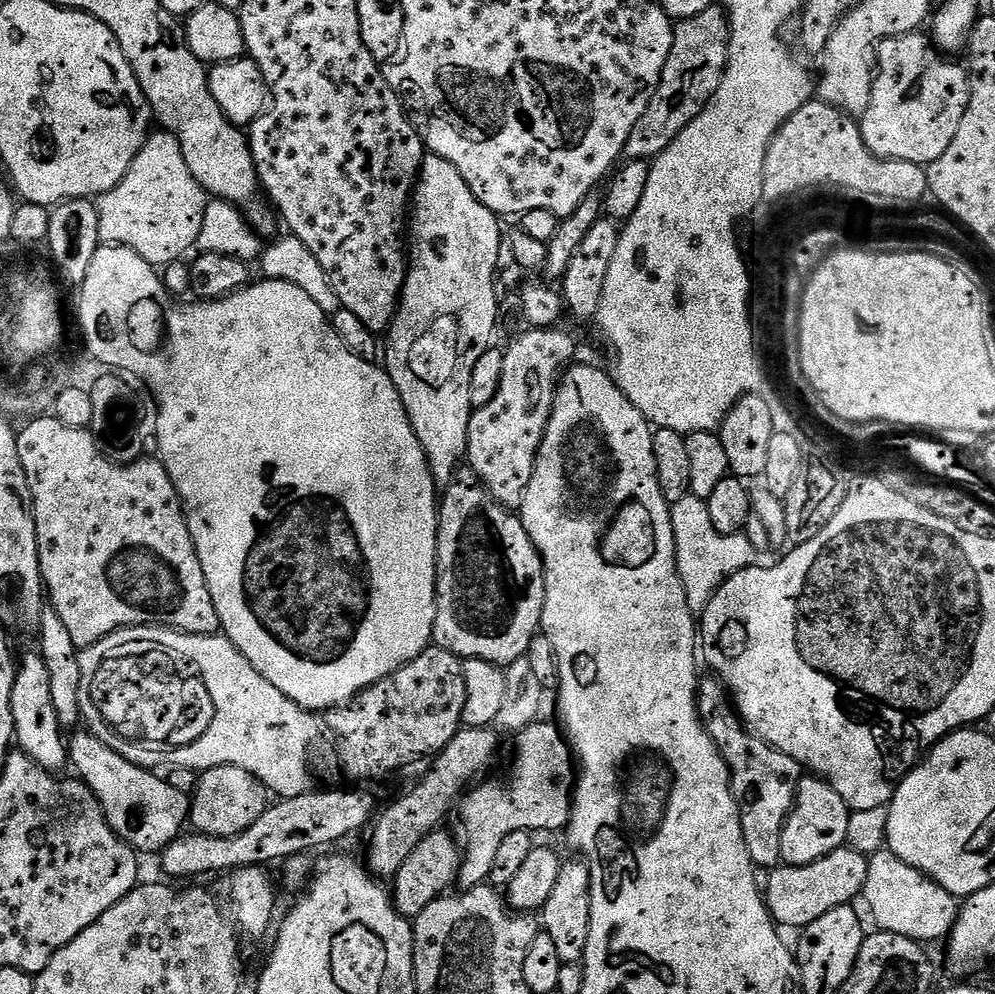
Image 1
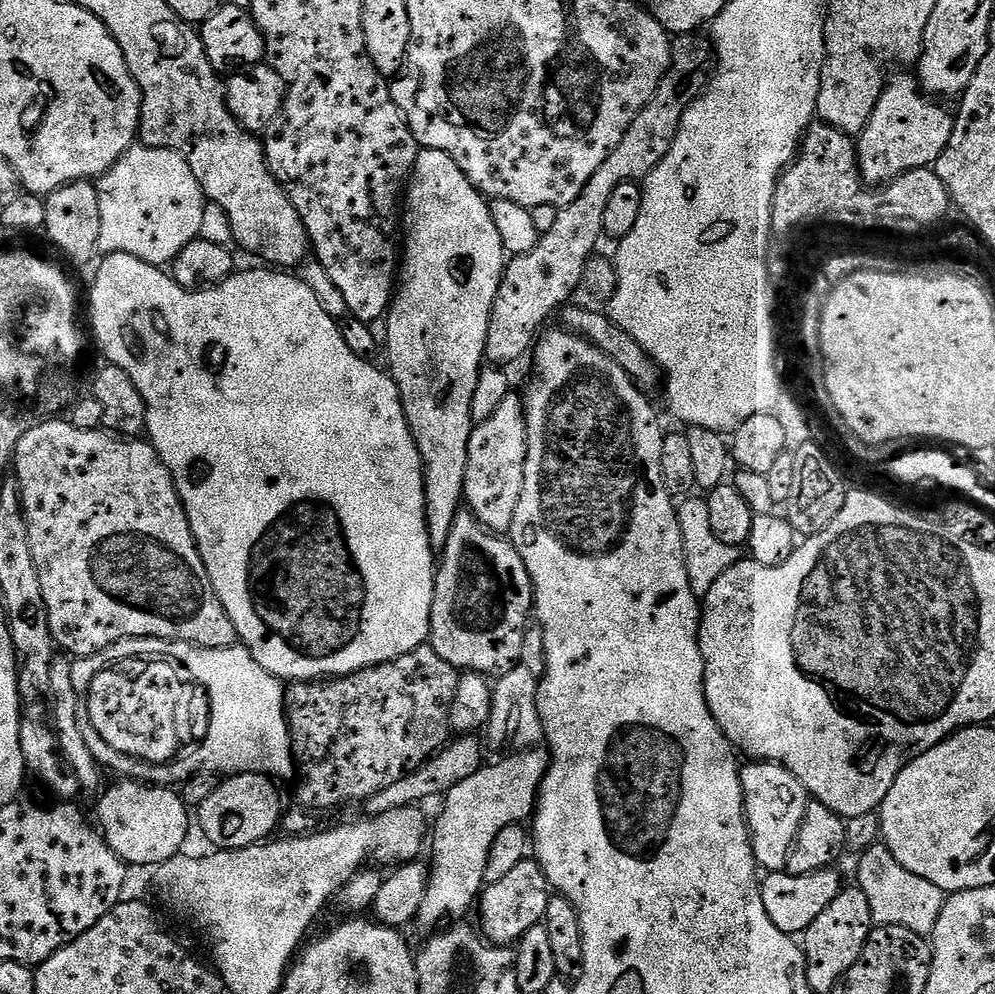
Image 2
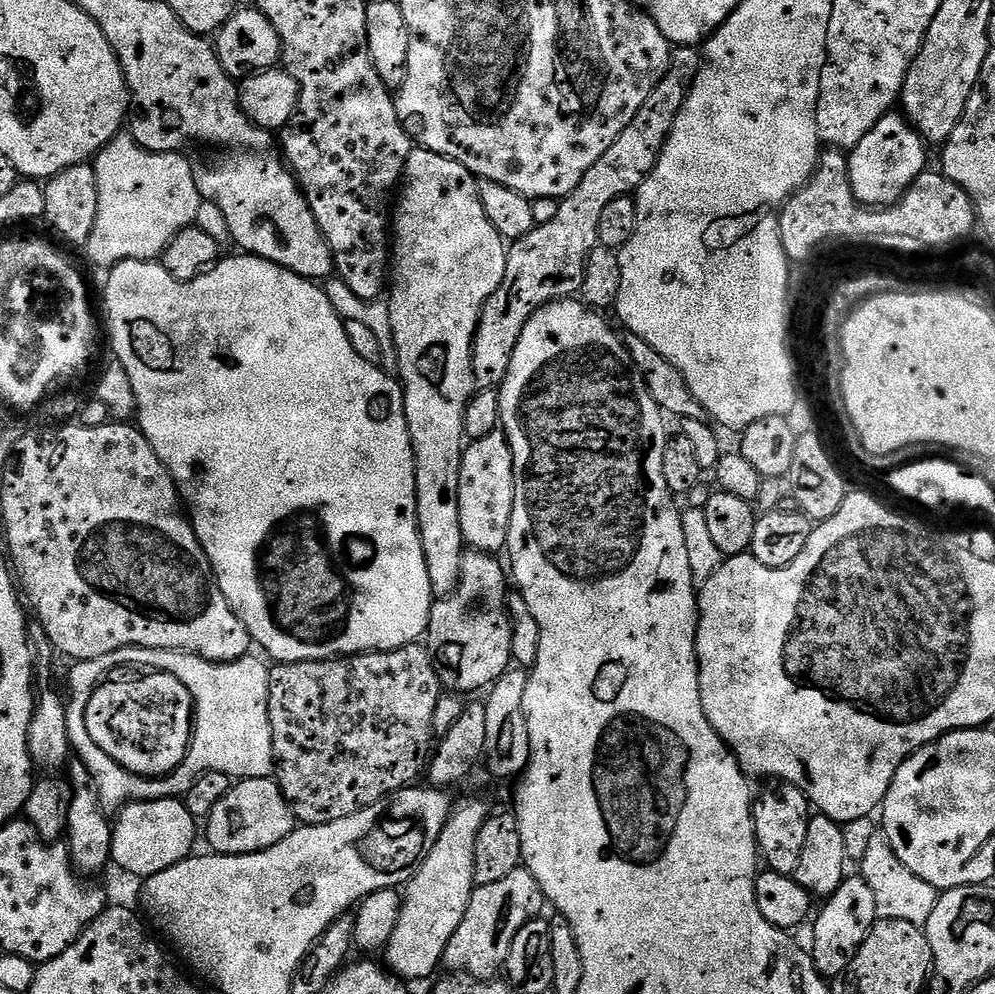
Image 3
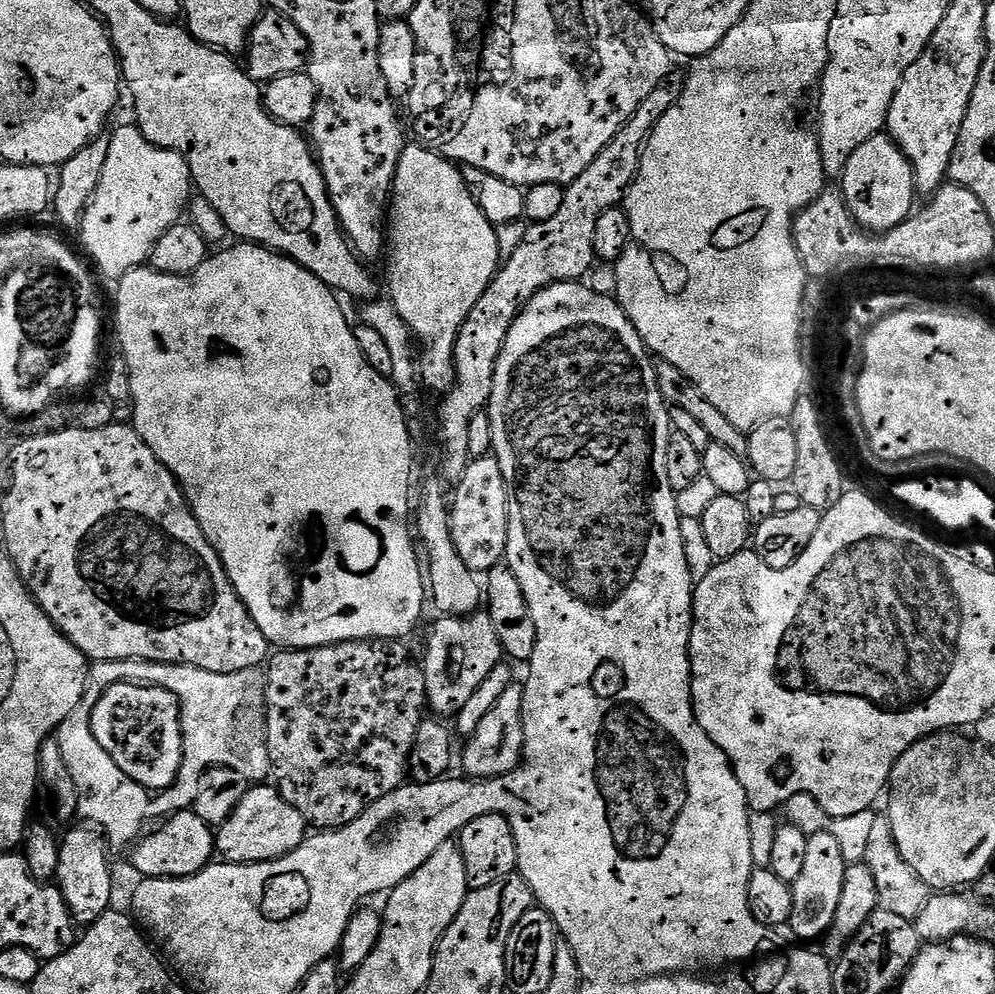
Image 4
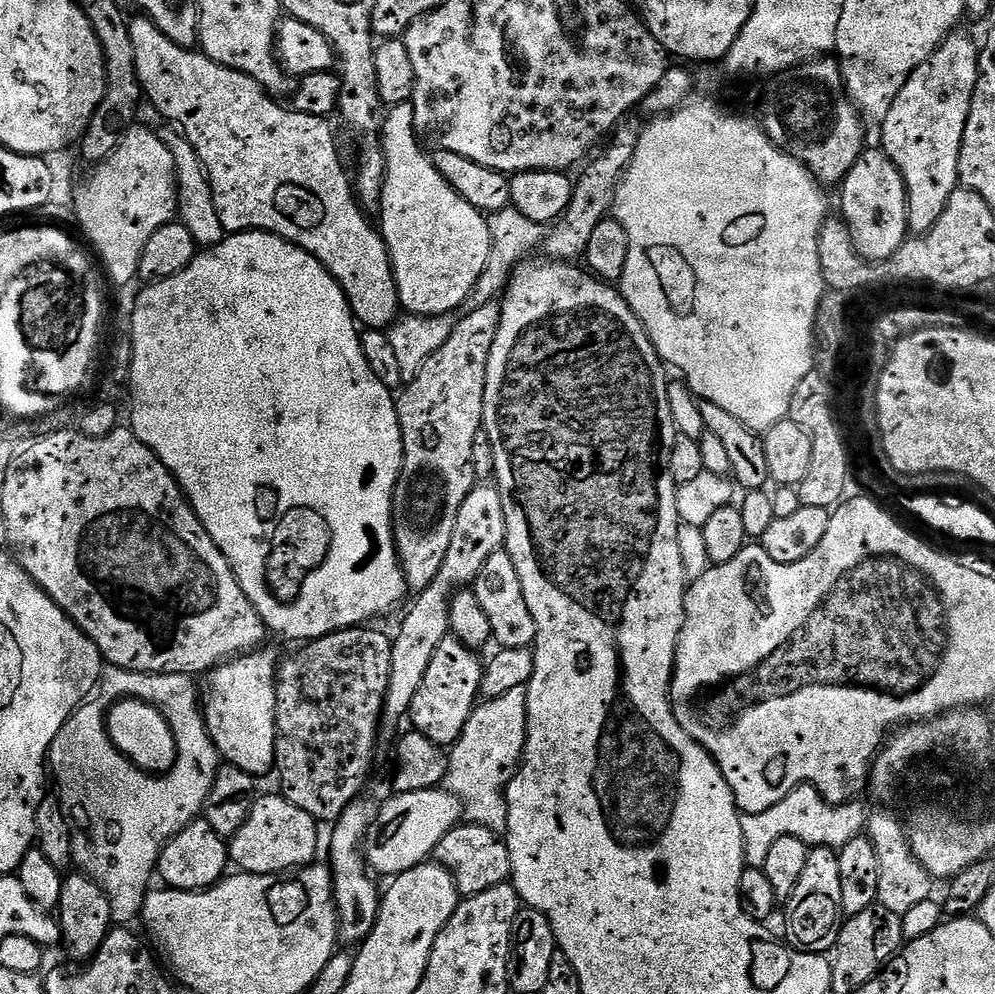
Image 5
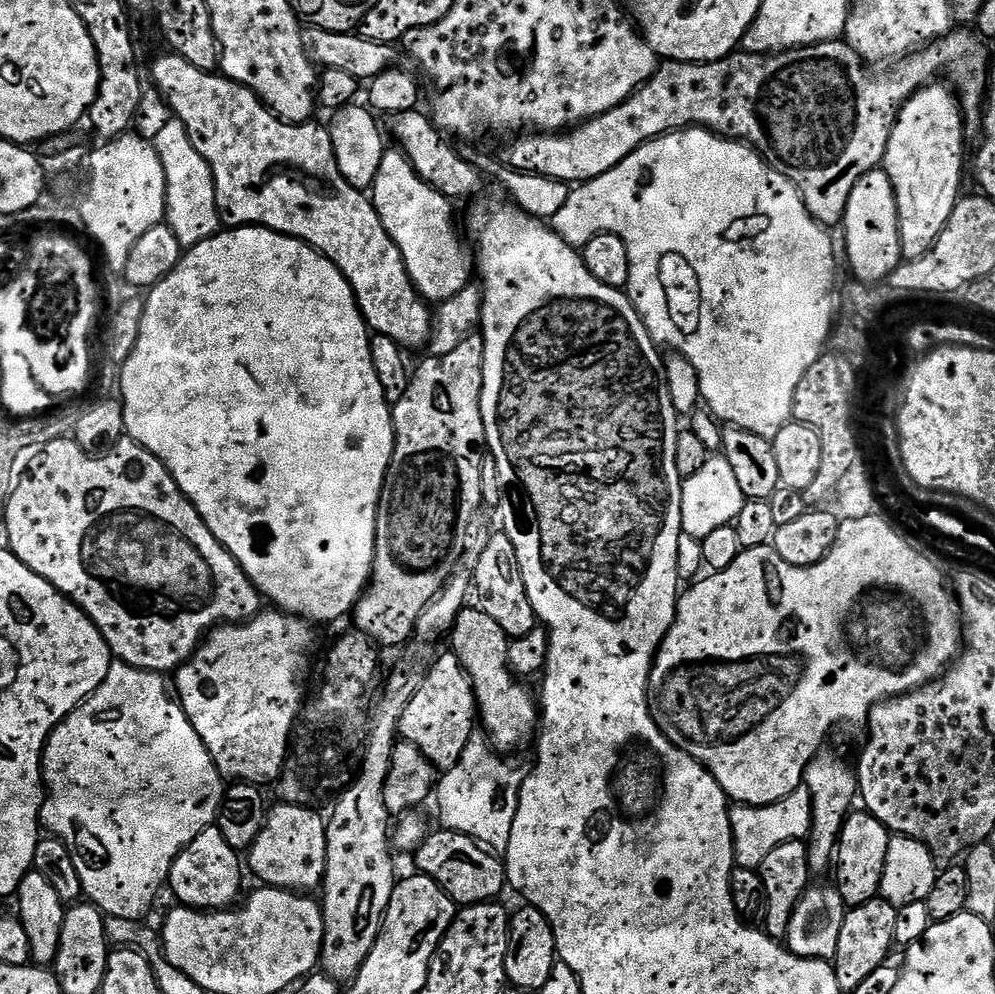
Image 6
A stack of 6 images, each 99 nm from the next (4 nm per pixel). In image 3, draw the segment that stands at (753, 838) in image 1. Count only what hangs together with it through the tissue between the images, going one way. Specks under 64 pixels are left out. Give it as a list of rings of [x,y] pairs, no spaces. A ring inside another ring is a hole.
[[[772,782],[764,793],[755,797],[752,820],[756,824],[756,847],[771,871],[783,876],[795,877],[802,846],[806,846],[806,830],[810,819],[808,797],[795,784]]]

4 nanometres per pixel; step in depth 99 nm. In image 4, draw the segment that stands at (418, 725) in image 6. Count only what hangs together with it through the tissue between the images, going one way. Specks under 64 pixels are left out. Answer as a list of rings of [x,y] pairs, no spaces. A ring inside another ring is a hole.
[[[487,611],[475,612],[473,616],[445,616],[437,621],[432,628],[424,660],[422,656],[428,708],[436,711],[433,713],[437,717],[452,718],[462,710],[462,706],[466,706],[474,690],[486,682],[486,674],[502,663],[504,648],[498,642],[498,633]]]

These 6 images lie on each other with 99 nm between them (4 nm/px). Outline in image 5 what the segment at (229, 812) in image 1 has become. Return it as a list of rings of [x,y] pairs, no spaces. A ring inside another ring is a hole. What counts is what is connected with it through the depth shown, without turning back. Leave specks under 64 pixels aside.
[[[282,794],[275,795],[261,795],[253,804],[242,830],[230,837],[230,860],[241,872],[259,876],[291,872],[317,859],[316,847],[320,844],[317,820],[306,814],[306,810],[298,810],[298,806]]]

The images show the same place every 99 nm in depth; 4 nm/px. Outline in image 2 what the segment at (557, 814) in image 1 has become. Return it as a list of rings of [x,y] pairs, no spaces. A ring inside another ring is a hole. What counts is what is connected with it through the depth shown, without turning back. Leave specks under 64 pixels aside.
[[[540,746],[505,755],[497,759],[500,760],[497,764],[485,763],[474,774],[470,774],[466,782],[458,782],[458,786],[454,786],[454,790],[443,797],[444,809],[436,820],[436,829],[430,832],[432,862],[428,889],[415,919],[417,925],[436,930],[453,918],[467,917],[464,915],[468,907],[477,903],[485,887],[486,858],[490,858],[490,846],[494,846],[494,838],[498,838],[506,826],[524,824],[533,819],[549,759],[549,753]]]

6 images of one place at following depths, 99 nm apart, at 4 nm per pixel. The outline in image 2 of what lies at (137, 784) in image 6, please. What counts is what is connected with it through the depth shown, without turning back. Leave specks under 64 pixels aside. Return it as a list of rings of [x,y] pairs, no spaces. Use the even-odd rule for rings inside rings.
[[[130,638],[93,656],[73,659],[72,677],[74,691],[80,699],[78,730],[82,734],[82,739],[86,746],[90,746],[90,754],[94,754],[101,769],[109,773],[117,772],[117,777],[139,780],[153,786],[180,786],[184,781],[202,772],[223,774],[225,777],[235,776],[237,772],[253,772],[271,776],[280,782],[293,775],[292,735],[288,733],[288,718],[284,711],[285,685],[262,666],[258,666],[254,654],[250,654],[250,650],[239,642],[231,648],[200,648],[185,640]],[[143,651],[151,651],[158,658],[163,652],[180,652],[176,664],[188,676],[192,675],[189,677],[208,692],[209,732],[204,740],[191,749],[193,752],[189,756],[181,755],[165,764],[150,764],[114,750],[114,747],[108,745],[95,732],[88,717],[88,691],[84,689],[84,684],[91,686],[95,676],[100,673],[100,664],[104,664],[108,656],[122,656],[126,662],[132,662],[136,659],[134,653]]]

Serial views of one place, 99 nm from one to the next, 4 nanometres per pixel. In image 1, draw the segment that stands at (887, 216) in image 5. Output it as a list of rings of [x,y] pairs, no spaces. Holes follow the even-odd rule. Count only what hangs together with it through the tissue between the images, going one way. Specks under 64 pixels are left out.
[[[920,30],[895,36],[879,44],[876,49],[876,71],[872,77],[870,106],[866,106],[863,116],[858,120],[862,138],[875,156],[882,160],[901,160],[927,166],[946,154],[946,146],[954,142],[962,114],[966,114],[970,87],[969,69],[952,60],[955,59],[949,58],[933,44],[931,35]]]

